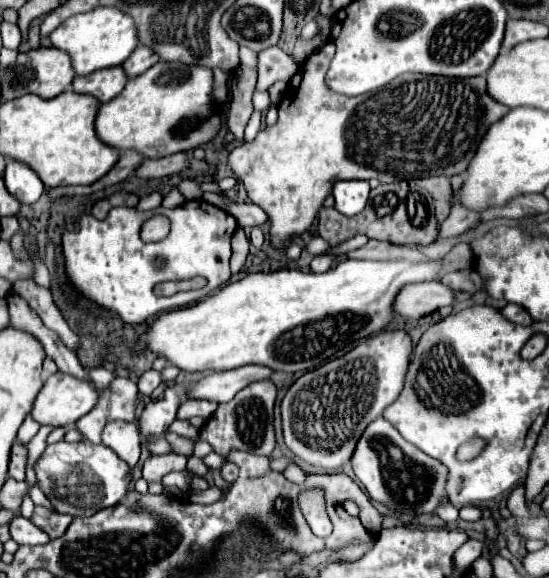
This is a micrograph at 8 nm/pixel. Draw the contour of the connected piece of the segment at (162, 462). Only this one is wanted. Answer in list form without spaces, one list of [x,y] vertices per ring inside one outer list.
[[[167,453],[167,455],[151,455],[143,463],[143,479],[145,481],[161,481],[165,473],[171,471],[183,471],[187,465],[187,457]]]

